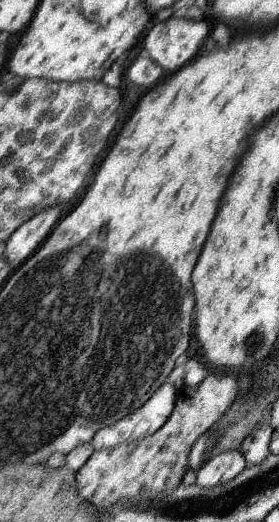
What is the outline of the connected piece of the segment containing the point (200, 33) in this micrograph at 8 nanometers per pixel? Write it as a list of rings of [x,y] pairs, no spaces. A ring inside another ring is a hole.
[[[183,17],[167,19],[148,30],[145,49],[165,71],[177,71],[199,53],[207,35],[209,27],[203,21],[189,21]]]

